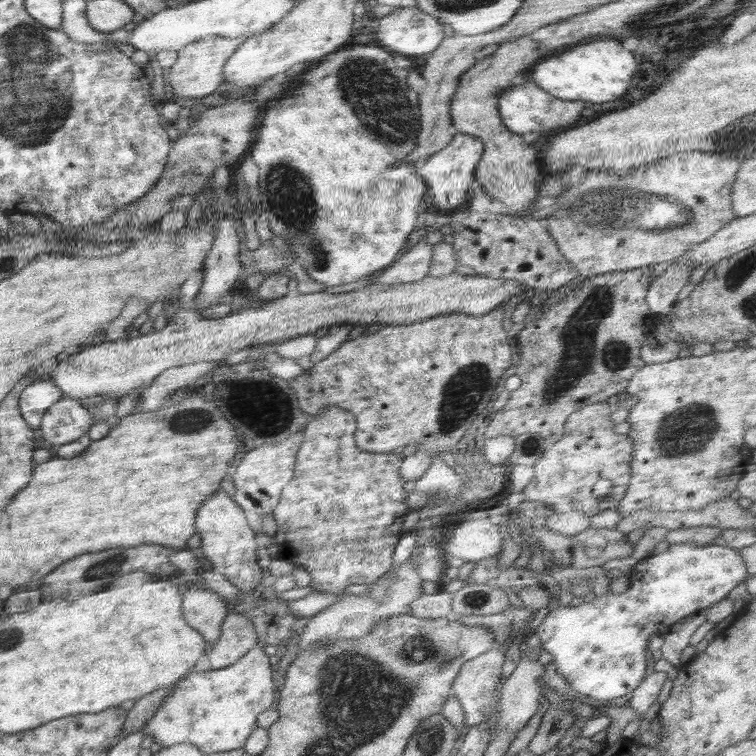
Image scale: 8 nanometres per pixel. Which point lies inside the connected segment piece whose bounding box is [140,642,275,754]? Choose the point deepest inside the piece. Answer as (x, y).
(217, 710)

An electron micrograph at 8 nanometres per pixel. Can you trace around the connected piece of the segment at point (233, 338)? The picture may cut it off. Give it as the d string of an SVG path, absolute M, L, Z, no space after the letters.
M454 272L438 278L428 276L414 283L374 283L349 293L283 293L276 300L256 303L251 308L242 308L218 320L207 320L196 311L180 309L158 332L153 330L137 338L82 346L80 352L62 360L47 379L70 399L81 400L95 396L122 398L140 393L170 367L224 360L230 354L249 346L280 344L298 336L315 334L322 327L332 327L342 322L354 326L374 322L380 322L383 326L411 324L458 311L482 316L498 305L506 306L512 295L520 297L520 302L524 301L524 289L526 286L522 286L518 280Z

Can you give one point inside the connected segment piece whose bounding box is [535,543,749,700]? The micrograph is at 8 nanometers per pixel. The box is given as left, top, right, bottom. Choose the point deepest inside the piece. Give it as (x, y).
(600, 647)

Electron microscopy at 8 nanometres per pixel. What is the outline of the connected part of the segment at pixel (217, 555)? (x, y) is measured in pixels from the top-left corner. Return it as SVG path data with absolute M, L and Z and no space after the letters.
M220 488L204 499L200 510L196 512L194 526L196 526L196 532L200 534L201 550L214 568L218 568L218 571L238 588L239 594L254 590L264 575L264 569L258 566L256 554L262 542L248 525L246 511Z

